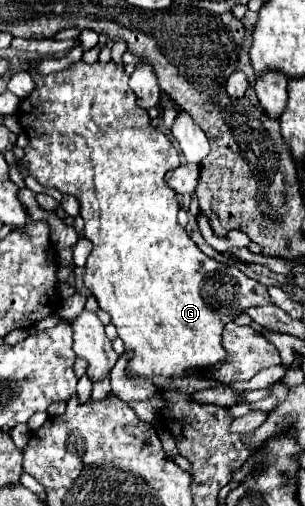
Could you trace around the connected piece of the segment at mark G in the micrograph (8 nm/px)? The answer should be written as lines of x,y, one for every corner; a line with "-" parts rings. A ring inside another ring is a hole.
76,62
68,70
54,72
54,74
48,74
44,78
34,72
34,66
28,72
32,74
32,78
36,82
36,88
34,88
34,92
26,100
20,102
20,108
18,108
20,124
22,124
24,132
30,138
30,144
24,148
26,156
24,156
22,164
28,166
30,176
36,178
44,188
56,188
62,194
74,194
80,200
80,214
82,214
82,218
86,222
84,224
84,238
88,238
94,244
94,248
92,248
92,252
88,256
88,262
86,262
84,284
96,296
98,306
104,312
110,314
110,320
116,326
118,336
122,338
126,352
132,352
132,358
128,360
126,372
132,378
148,378
148,380
154,380
156,376
164,376
164,378
184,378
186,376
186,378
192,378
192,376
200,376
200,374
208,372
212,366
216,366
218,362
222,362
226,358
226,350
222,346
224,326
228,322
232,322
234,316
246,312
250,306
270,304
270,296
266,294
266,286
262,286
260,282
248,278
236,264
232,264
232,262
222,264
222,262
206,256
192,242
192,238
188,236
188,232
178,224
178,220
176,220
178,200
176,200
174,190
168,188
166,182
164,182
164,174
168,170
174,170
174,168
180,166
178,152
172,146
172,142
160,130
154,130
150,126
148,112
136,106
136,94
128,88
128,76
126,76
124,68
118,68
114,62
108,62
108,64
100,64
100,62
94,62
94,64

